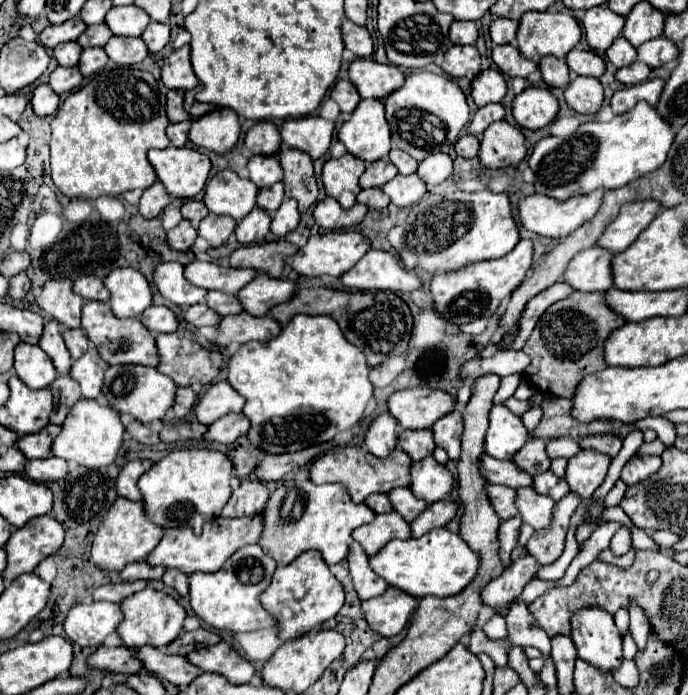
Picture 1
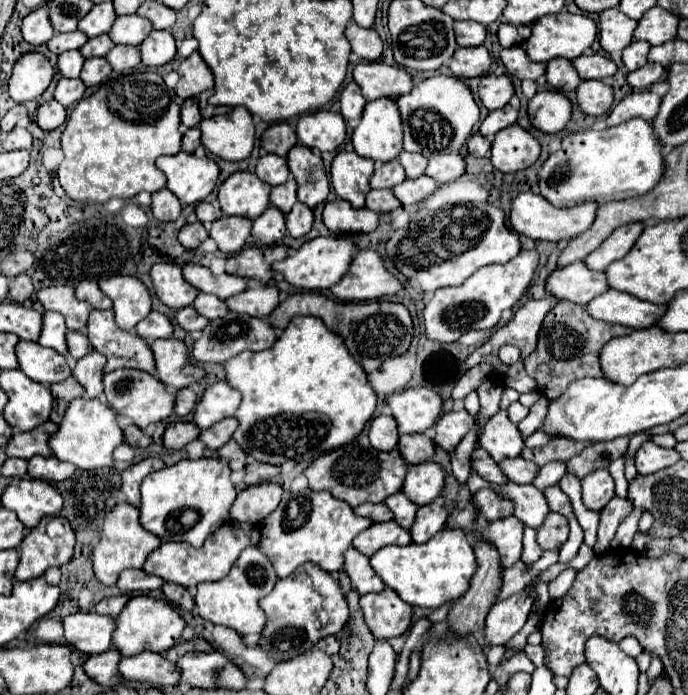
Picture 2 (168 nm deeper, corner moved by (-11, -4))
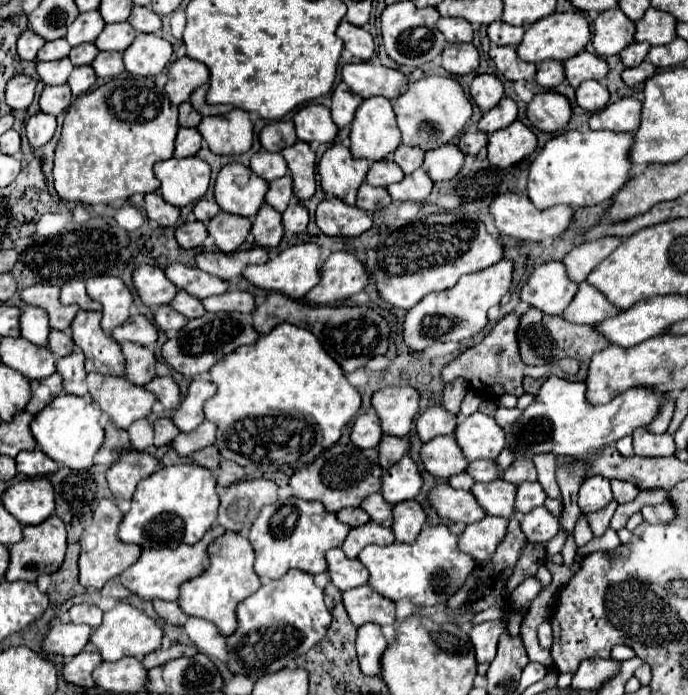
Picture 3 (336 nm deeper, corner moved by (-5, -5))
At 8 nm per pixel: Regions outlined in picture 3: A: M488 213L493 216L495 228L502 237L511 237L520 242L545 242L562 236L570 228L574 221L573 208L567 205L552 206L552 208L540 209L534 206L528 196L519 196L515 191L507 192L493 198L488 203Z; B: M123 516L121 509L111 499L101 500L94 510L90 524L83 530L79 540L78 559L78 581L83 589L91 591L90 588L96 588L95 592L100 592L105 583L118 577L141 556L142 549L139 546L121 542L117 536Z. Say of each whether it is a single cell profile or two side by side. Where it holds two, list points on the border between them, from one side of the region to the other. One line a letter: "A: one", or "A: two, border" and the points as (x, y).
A: one
B: one

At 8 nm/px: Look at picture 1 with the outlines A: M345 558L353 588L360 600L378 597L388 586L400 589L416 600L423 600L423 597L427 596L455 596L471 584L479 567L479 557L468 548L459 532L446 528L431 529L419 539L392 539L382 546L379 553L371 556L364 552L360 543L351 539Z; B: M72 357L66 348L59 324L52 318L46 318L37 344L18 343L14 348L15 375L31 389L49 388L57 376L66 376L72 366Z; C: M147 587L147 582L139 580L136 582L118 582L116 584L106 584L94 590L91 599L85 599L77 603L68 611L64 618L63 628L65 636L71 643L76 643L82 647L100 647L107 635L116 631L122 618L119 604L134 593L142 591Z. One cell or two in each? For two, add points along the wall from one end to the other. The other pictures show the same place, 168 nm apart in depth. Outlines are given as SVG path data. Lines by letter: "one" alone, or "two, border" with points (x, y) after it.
A: two, border (369, 556), (369, 566), (388, 585)
B: two, border (37, 343), (50, 359), (58, 374)
C: two, border (91, 599), (107, 600), (118, 604)

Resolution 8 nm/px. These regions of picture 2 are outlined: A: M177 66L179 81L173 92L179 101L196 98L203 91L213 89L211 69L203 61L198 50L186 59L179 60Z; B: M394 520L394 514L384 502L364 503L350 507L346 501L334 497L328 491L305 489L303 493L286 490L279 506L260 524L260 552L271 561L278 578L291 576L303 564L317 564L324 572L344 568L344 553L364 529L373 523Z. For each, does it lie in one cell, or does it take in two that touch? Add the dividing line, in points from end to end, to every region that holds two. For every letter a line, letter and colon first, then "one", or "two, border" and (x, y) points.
A: one
B: two, border (354, 508), (353, 511), (356, 514), (367, 517), (373, 522)

